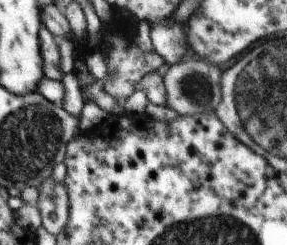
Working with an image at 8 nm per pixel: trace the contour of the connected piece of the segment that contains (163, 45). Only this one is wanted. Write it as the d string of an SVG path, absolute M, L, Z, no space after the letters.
M171 16L152 24L151 40L154 52L169 66L180 63L189 50L184 24L173 21Z

